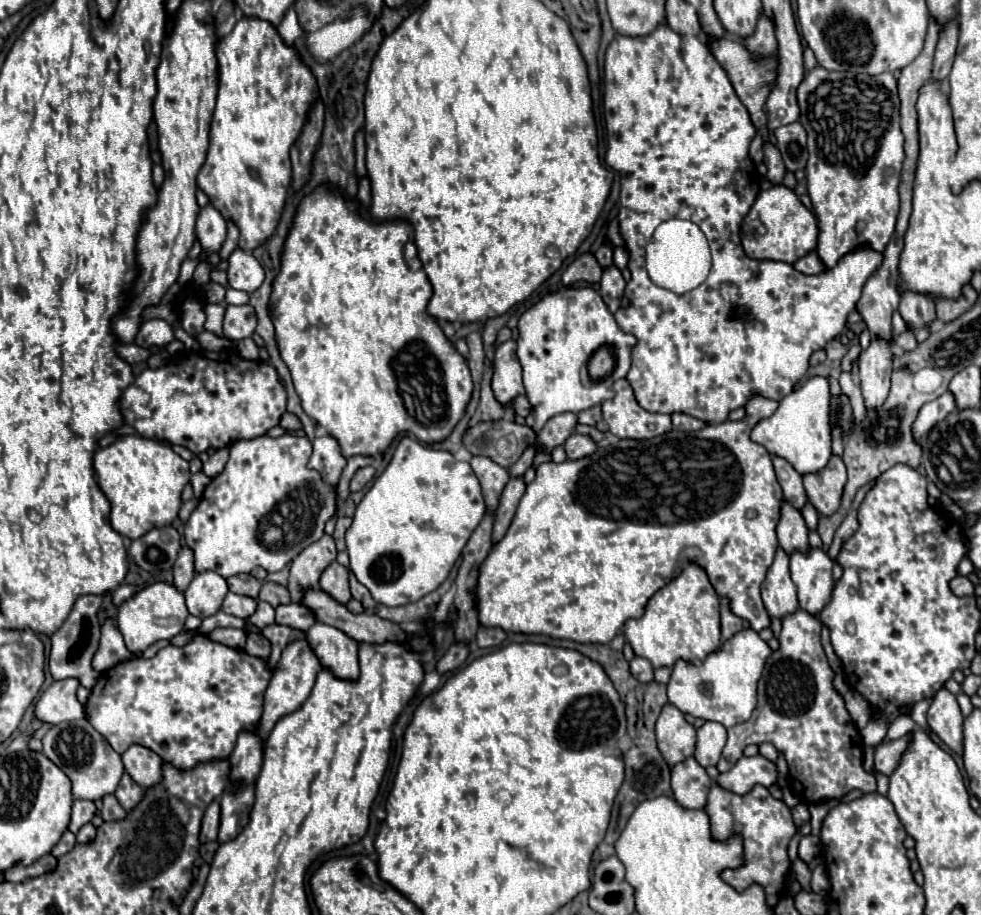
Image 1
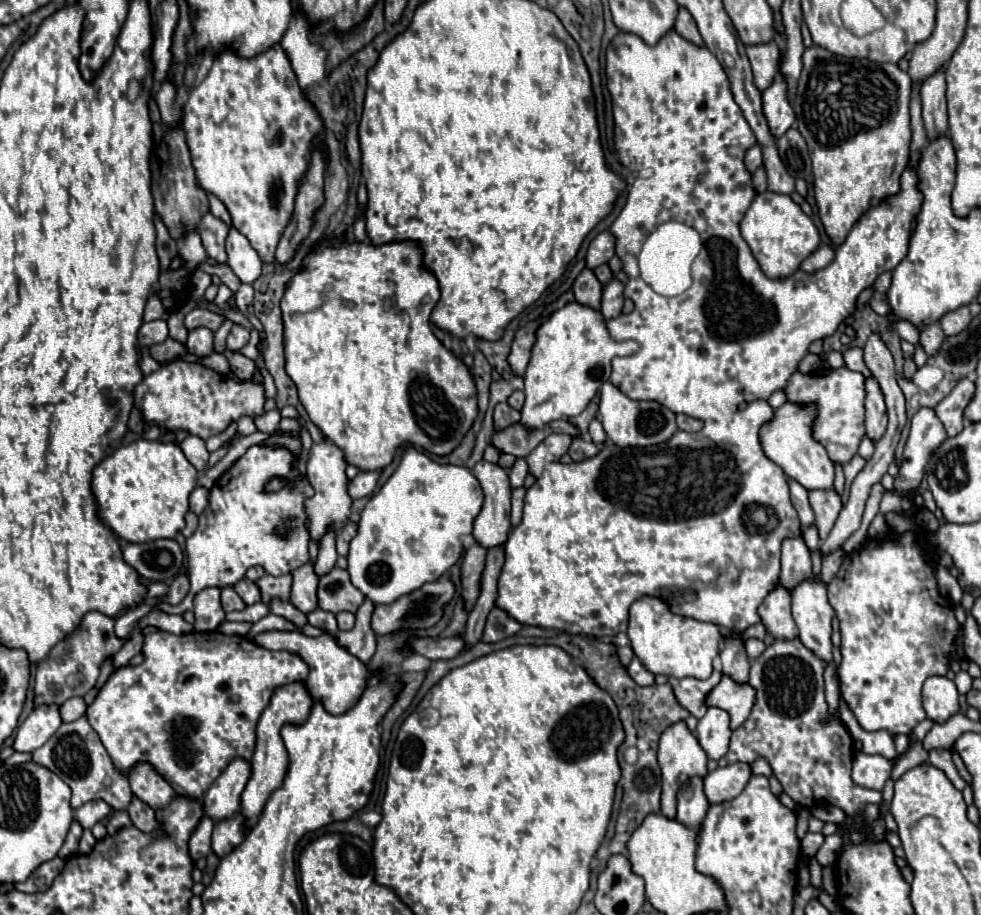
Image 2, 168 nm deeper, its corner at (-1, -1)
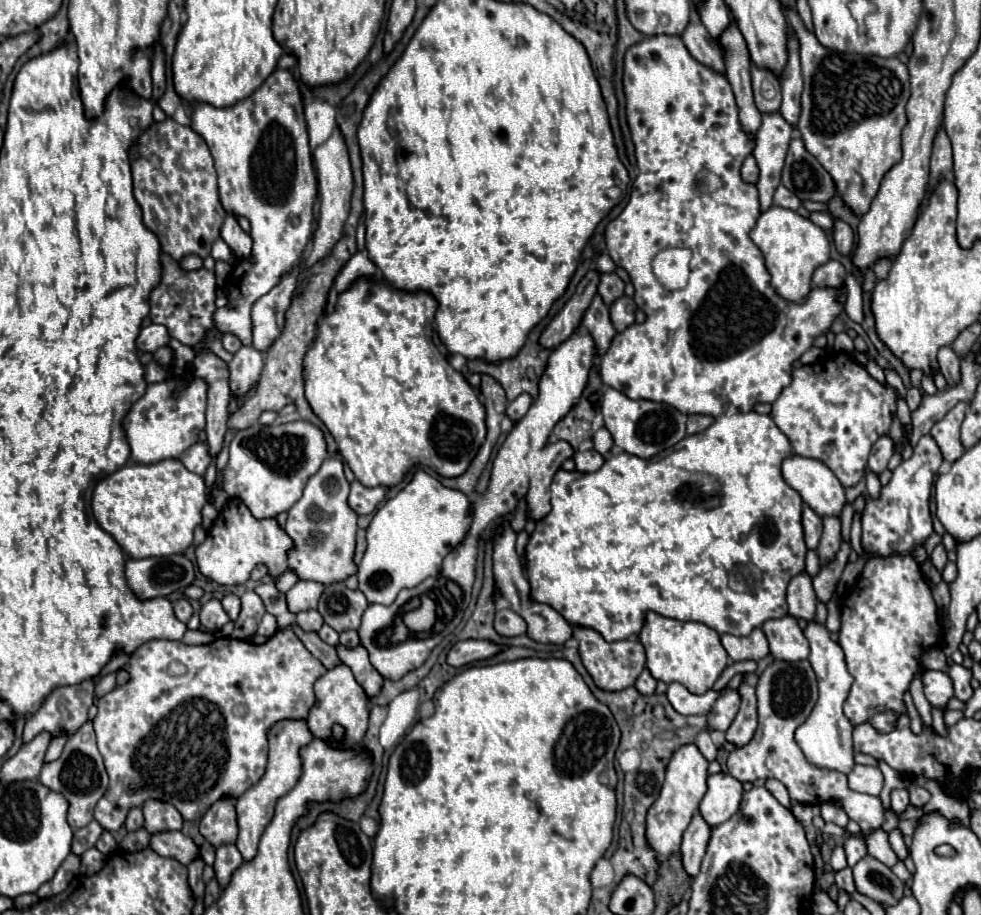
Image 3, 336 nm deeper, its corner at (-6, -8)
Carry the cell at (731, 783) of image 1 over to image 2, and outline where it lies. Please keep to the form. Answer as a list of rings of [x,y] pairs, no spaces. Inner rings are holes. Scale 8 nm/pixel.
[[[744,762],[730,764],[726,768],[716,768],[704,778],[704,794],[710,804],[720,804],[724,800],[736,798],[750,780],[750,766]]]

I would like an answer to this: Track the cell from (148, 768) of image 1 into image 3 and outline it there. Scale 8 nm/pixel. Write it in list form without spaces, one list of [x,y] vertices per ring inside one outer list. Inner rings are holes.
[[[147,799],[143,803],[143,815],[145,815],[145,829],[149,833],[177,831],[183,825],[183,817],[175,809],[175,805],[159,799]]]

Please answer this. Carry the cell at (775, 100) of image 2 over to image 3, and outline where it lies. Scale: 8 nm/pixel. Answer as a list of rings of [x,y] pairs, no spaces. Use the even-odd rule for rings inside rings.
[[[763,113],[763,123],[755,135],[753,157],[761,169],[757,189],[761,211],[773,205],[773,193],[781,183],[781,169],[789,141],[793,137],[793,127],[781,117],[781,113]]]

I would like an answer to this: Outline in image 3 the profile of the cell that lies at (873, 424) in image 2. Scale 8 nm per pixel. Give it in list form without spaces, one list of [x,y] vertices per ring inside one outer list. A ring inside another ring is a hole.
[[[881,435],[873,449],[871,449],[871,455],[869,455],[869,469],[875,471],[875,473],[881,473],[883,469],[887,469],[887,463],[893,455],[893,439],[889,435]]]

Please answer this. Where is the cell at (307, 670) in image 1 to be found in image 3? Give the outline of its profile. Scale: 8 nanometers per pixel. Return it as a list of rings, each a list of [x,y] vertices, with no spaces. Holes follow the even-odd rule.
[[[281,719],[269,729],[267,739],[269,739],[269,763],[267,763],[265,775],[259,779],[259,783],[249,787],[235,803],[237,821],[239,821],[237,849],[241,851],[245,861],[253,859],[253,855],[257,853],[259,839],[261,839],[265,827],[269,825],[269,821],[273,817],[273,807],[275,807],[277,799],[283,797],[285,793],[289,793],[295,787],[295,783],[299,781],[299,777],[301,777],[299,749],[303,745],[307,745],[309,741],[313,741],[313,735],[311,735],[305,719]]]

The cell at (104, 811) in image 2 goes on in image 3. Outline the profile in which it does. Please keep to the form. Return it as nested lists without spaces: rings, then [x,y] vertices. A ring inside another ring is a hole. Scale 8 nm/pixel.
[[[283,629],[279,631],[277,635],[273,635],[265,645],[253,645],[249,641],[239,641],[239,639],[233,639],[233,637],[221,637],[221,639],[215,639],[213,643],[209,645],[185,645],[181,641],[169,641],[169,639],[153,639],[153,641],[147,641],[143,643],[129,659],[129,663],[125,665],[125,669],[131,673],[131,679],[123,685],[123,687],[117,687],[113,691],[109,691],[107,695],[103,695],[99,701],[97,701],[97,707],[99,707],[99,713],[97,717],[93,719],[93,725],[95,725],[95,733],[97,733],[97,745],[99,745],[99,751],[105,759],[105,767],[107,767],[107,773],[109,773],[109,791],[103,795],[103,799],[99,799],[99,803],[95,805],[95,821],[107,829],[107,831],[117,831],[123,821],[125,821],[125,815],[131,807],[141,807],[143,801],[155,797],[155,799],[161,799],[161,801],[167,801],[167,803],[173,803],[179,813],[183,815],[183,819],[187,821],[193,821],[193,819],[201,819],[203,813],[217,801],[221,799],[223,795],[229,795],[233,799],[237,799],[239,795],[243,795],[251,785],[255,785],[263,771],[265,771],[265,765],[267,765],[267,729],[277,723],[279,719],[305,719],[311,705],[315,703],[315,695],[313,695],[313,683],[317,677],[321,677],[327,669],[317,663],[317,659],[313,659],[313,655],[309,655],[309,651],[305,649],[305,645],[297,639],[297,635],[293,635],[293,631],[289,629]],[[171,661],[179,661],[187,667],[187,671],[183,675],[169,675],[167,669],[169,669],[169,663]]]

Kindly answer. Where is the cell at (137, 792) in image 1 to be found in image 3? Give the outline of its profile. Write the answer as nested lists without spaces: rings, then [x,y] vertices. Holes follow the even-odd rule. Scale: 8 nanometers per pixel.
[[[181,831],[151,833],[149,845],[159,855],[173,857],[173,859],[185,863],[185,865],[189,865],[199,855],[199,847],[189,837],[185,837]]]

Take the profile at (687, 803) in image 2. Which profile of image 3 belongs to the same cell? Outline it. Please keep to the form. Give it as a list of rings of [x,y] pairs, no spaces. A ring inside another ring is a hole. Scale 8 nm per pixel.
[[[695,813],[689,827],[683,833],[683,845],[681,845],[681,853],[683,853],[683,867],[689,875],[697,875],[701,859],[705,855],[707,843],[711,837],[711,827],[707,825],[707,821]]]

